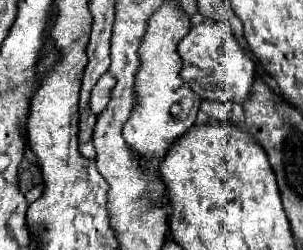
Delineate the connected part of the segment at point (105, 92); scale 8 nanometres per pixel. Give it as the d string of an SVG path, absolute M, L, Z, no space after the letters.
M110 72L102 74L102 78L98 80L98 84L96 84L94 90L92 90L90 108L92 108L94 114L100 114L100 112L108 106L110 96L112 96L112 88L114 88L114 86L116 86L116 78L114 78Z

